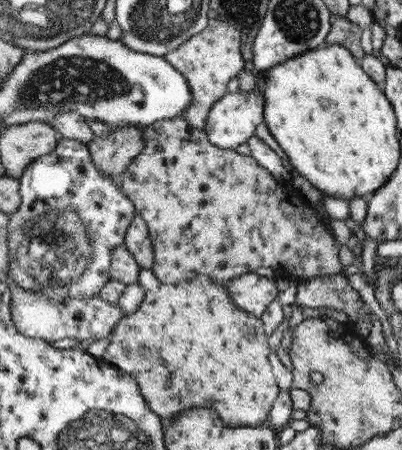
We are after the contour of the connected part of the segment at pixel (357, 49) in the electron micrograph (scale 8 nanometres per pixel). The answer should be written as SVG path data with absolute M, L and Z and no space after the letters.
M333 14L330 17L330 22L332 28L328 35L326 35L326 40L324 44L340 44L344 48L348 48L352 53L352 56L357 60L364 57L366 54L361 45L361 34L363 29L350 22L345 16L338 16L338 14Z

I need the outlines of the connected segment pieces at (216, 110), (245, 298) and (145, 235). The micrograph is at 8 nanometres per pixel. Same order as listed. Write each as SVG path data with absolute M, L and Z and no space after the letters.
M261 83L252 91L238 90L220 97L210 109L204 130L210 143L224 149L236 149L240 144L247 142L254 135L258 125L265 122L264 104L264 85Z
M255 272L234 277L226 282L225 287L238 308L258 318L261 318L266 307L278 297L275 280L259 276Z
M136 212L132 224L126 230L124 246L132 253L142 269L151 270L154 264L154 249L145 220Z

